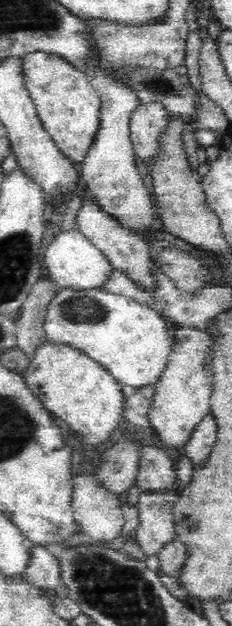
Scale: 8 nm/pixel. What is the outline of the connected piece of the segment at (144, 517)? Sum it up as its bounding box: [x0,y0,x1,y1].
[135,489,180,555]

